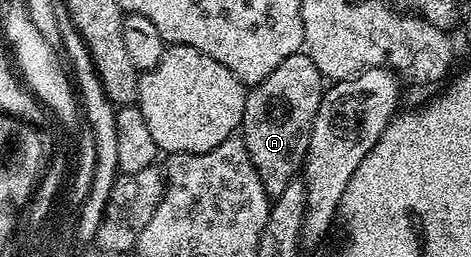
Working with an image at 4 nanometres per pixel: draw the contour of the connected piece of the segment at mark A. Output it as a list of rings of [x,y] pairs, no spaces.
[[[301,51],[290,55],[290,59],[282,59],[282,63],[278,63],[278,67],[274,67],[274,71],[270,71],[270,75],[262,79],[262,83],[247,90],[242,136],[246,143],[246,151],[250,151],[250,163],[254,163],[254,171],[258,171],[258,179],[262,179],[262,187],[267,191],[269,198],[274,199],[282,195],[287,185],[297,180],[304,164],[304,157],[308,154],[310,131],[324,98],[325,88],[326,78],[320,74],[318,67],[314,67],[308,54]]]

